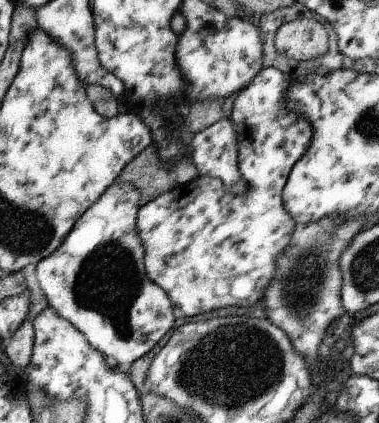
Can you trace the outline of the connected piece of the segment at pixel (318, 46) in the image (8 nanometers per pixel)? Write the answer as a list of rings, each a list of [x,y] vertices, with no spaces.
[[[316,19],[282,24],[275,34],[275,50],[287,60],[316,60],[328,52],[328,34]]]

